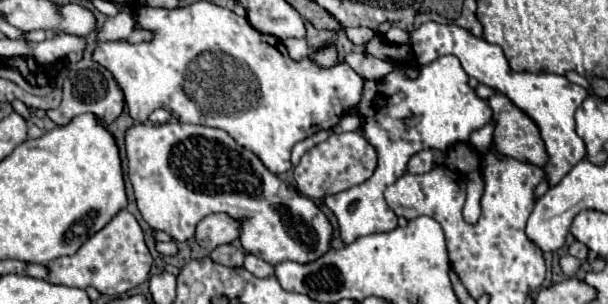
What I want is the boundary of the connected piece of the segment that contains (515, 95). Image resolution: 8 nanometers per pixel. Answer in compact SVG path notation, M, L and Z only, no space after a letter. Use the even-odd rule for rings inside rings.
M426 22L412 34L412 52L418 64L428 64L444 54L458 56L464 72L472 78L476 78L480 84L486 84L490 88L496 88L498 92L506 94L522 112L526 112L540 128L542 138L546 142L546 152L550 156L548 164L544 166L544 172L550 178L550 186L560 182L564 174L572 166L576 166L586 150L584 142L578 138L574 130L574 112L584 102L584 98L590 94L586 88L568 82L564 76L558 74L530 74L530 72L514 72L504 58L504 52L500 46L486 42L484 38L476 38L466 28L454 26L454 24L438 24L438 22Z

